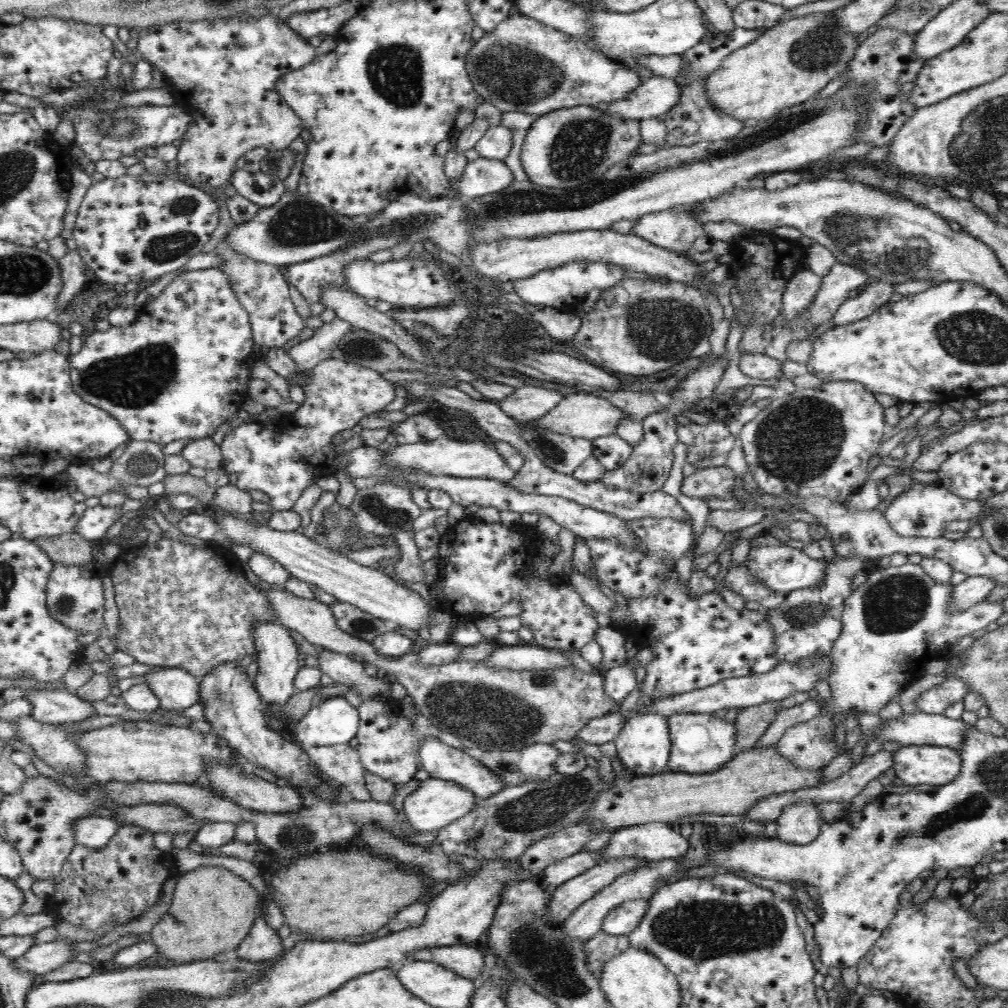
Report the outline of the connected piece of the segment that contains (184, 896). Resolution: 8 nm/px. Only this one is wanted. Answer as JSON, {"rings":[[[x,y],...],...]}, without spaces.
{"rings":[[[204,864],[177,875],[172,903],[167,913],[180,924],[178,928],[154,925],[151,938],[157,944],[157,957],[167,965],[184,965],[213,960],[220,952],[233,953],[248,936],[262,899],[246,879],[226,867]]]}

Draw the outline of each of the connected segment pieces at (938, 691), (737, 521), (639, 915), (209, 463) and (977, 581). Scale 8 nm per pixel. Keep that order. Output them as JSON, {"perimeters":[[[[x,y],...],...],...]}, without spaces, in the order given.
{"perimeters":[[[[950,677],[940,686],[934,686],[916,698],[916,708],[926,714],[943,714],[946,708],[958,701],[963,701],[964,696],[970,694],[970,689],[964,681]]],[[[762,507],[756,509],[739,510],[709,510],[707,516],[707,525],[714,526],[720,532],[732,532],[754,526],[765,517]]],[[[649,898],[630,900],[630,902],[621,904],[608,913],[602,923],[601,930],[614,936],[626,937],[640,924],[649,906]]],[[[212,437],[191,440],[181,452],[182,457],[190,463],[204,469],[219,469],[224,465],[221,445],[216,444]]],[[[985,576],[967,577],[958,585],[952,585],[951,612],[960,612],[982,602],[995,586],[995,580]]]]}

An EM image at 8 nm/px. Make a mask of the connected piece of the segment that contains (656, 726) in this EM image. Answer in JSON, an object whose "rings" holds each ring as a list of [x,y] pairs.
{"rings":[[[660,713],[638,715],[628,721],[620,735],[614,740],[618,750],[617,758],[622,762],[625,770],[633,776],[655,775],[668,769],[672,740],[668,729],[668,718]]]}

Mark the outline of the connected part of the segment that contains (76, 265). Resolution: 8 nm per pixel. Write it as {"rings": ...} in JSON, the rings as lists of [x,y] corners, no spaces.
{"rings":[[[72,250],[59,260],[60,269],[62,269],[62,280],[64,280],[64,288],[60,289],[57,296],[58,312],[67,308],[67,306],[75,299],[76,294],[85,288],[90,273],[85,273],[88,268],[84,265],[78,255],[78,250]]]}

